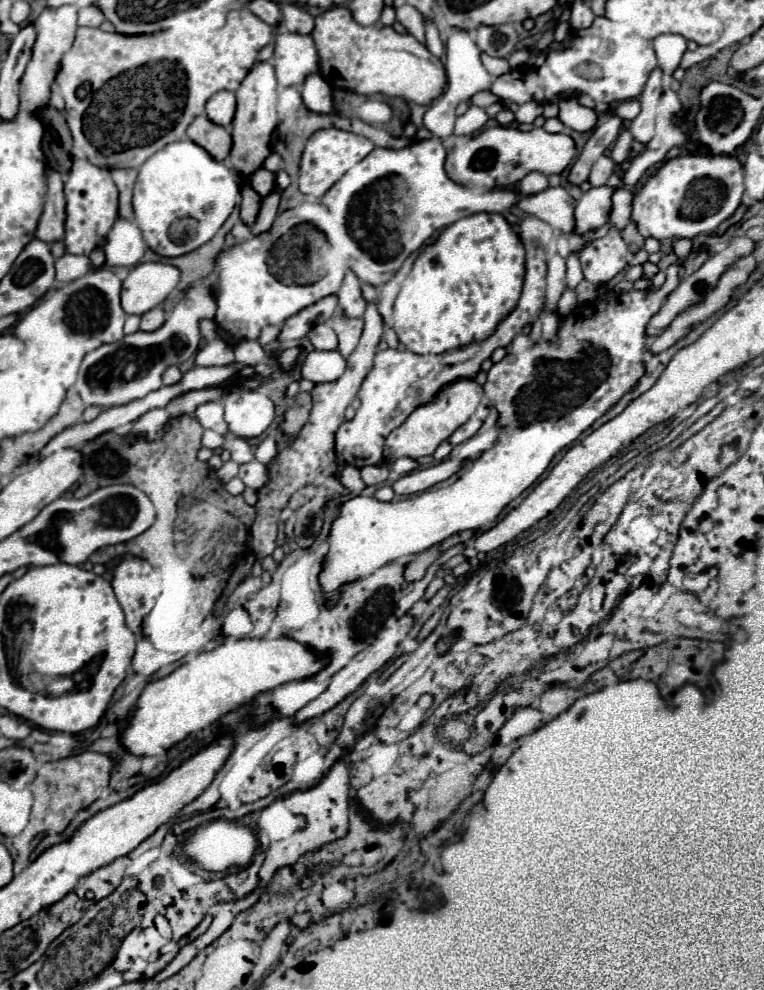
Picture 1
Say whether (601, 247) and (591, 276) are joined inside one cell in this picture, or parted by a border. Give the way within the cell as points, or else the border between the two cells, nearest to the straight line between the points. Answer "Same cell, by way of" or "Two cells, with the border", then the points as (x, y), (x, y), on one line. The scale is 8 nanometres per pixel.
Same cell, by way of (596, 271)

